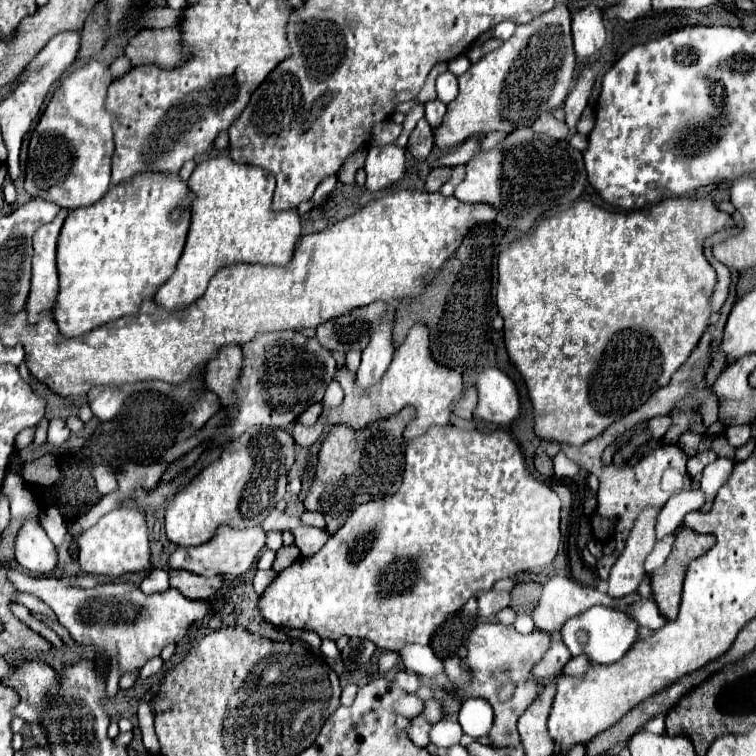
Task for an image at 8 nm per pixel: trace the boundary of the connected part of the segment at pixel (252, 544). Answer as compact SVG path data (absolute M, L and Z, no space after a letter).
M220 527L218 533L214 535L214 539L210 539L204 545L198 547L178 547L170 559L168 559L168 567L170 569L182 569L182 571L190 571L196 575L204 575L204 577L212 577L212 575L242 575L246 573L252 563L256 561L260 549L266 545L266 533L260 527L252 527L252 529L232 529L232 527Z

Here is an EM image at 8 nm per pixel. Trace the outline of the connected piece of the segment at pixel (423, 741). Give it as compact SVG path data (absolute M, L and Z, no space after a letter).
M420 713L414 721L412 721L412 727L408 731L410 739L418 745L418 747L426 747L430 743L430 729L432 729L432 723L424 717L424 713Z

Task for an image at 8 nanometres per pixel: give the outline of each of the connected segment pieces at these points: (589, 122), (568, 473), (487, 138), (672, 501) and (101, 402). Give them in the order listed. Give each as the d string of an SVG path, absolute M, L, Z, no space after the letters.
M586 107L580 121L578 121L576 131L582 135L588 135L592 131L592 127L594 127L594 107Z
M562 451L554 457L554 473L558 479L570 479L578 473L578 465L574 461L570 461Z
M489 132L482 135L481 147L482 151L488 151L488 149L494 149L506 135L501 132Z
M690 489L672 495L658 515L658 523L656 523L658 539L662 539L664 535L672 535L676 527L682 523L684 515L690 511L698 511L704 505L704 501L706 499L700 489Z
M108 387L94 401L90 401L90 407L94 417L98 417L100 421L110 421L122 411L124 401L126 401L124 393L120 393L116 387Z

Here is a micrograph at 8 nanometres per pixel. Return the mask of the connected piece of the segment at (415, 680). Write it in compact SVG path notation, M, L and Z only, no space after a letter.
M400 671L400 673L396 673L392 682L408 693L417 694L420 687L422 687L420 677L418 677L418 675L414 675L414 673L408 673L408 671Z

